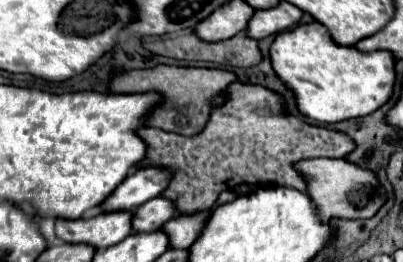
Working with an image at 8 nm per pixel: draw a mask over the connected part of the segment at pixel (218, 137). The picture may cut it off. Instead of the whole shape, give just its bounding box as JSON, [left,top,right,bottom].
[138,82,356,214]

